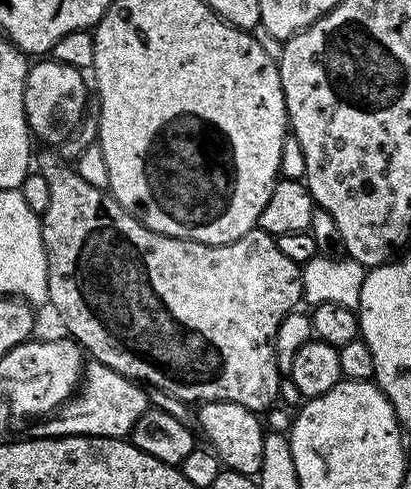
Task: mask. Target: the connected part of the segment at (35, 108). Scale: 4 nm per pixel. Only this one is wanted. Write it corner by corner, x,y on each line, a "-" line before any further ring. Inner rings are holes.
39,60
36,62
39,63
37,63
36,66
34,63
34,65
32,65
30,69
28,69
27,79
25,80
25,112
27,113
27,125
32,135
34,135
34,137
38,139
38,141
40,138
40,140
43,142
56,142
56,144
62,144
67,141
67,137
71,135
74,130
76,130
76,128
79,126
79,123
82,122
85,117
85,111
83,111
83,109
85,109
87,106
87,86
89,90
89,82
88,79
87,82
85,79
83,79
86,78
84,71
73,68
69,64
61,64
60,62
56,62
54,60

